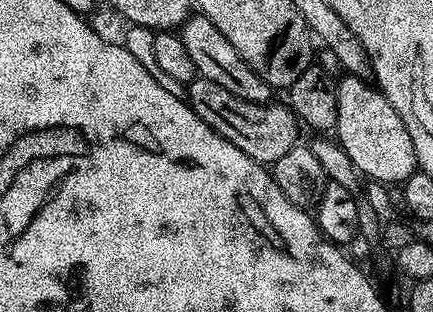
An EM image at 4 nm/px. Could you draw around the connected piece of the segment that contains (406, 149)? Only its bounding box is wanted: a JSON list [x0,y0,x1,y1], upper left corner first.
[334,76,417,184]

